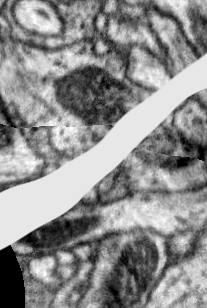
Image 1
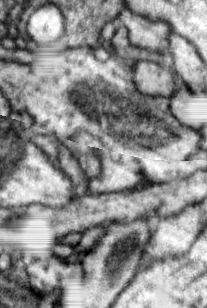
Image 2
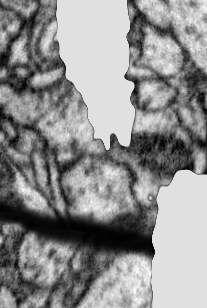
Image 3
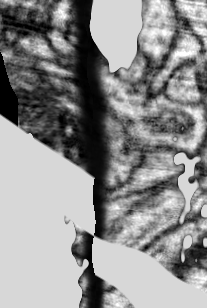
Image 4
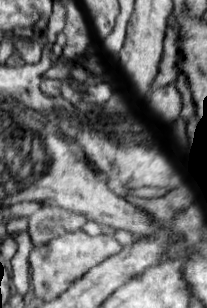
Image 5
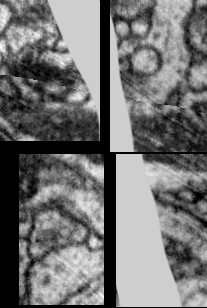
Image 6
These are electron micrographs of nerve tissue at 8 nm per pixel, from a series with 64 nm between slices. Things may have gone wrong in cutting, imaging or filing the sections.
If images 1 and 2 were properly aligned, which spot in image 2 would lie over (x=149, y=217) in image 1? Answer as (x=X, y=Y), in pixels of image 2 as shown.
(x=141, y=209)

